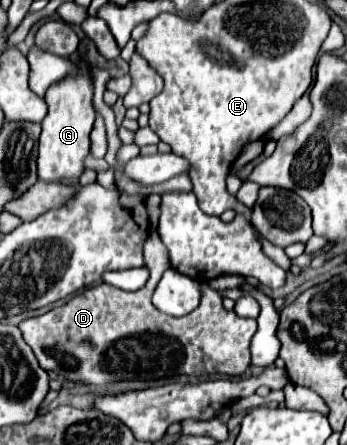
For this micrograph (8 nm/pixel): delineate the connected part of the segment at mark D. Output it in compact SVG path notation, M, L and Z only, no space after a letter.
M155 229L149 231L143 247L149 279L139 291L129 293L101 283L45 315L19 323L23 339L33 349L39 365L69 381L101 387L115 381L151 381L157 375L243 375L251 365L249 345L257 331L257 321L225 311L223 297L209 283L201 283L201 303L195 311L183 317L159 313L151 303L151 295L169 267L169 255Z

